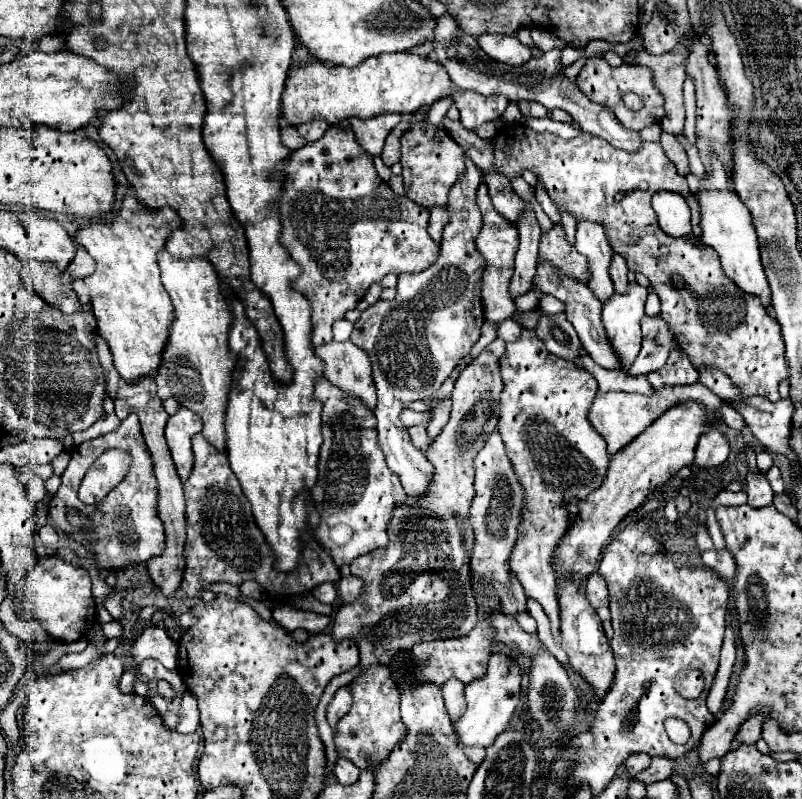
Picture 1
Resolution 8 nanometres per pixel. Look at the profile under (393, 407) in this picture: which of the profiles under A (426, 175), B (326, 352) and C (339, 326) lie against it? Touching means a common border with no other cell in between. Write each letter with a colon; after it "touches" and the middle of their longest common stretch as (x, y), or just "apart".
A: touches (455, 181)
B: touches (371, 369)
C: touches (351, 331)

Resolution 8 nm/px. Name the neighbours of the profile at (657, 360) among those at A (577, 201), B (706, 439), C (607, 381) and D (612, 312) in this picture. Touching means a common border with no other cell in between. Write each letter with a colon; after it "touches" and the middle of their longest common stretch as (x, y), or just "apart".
A: touches (669, 330)
B: apart
C: touches (636, 375)
D: touches (640, 343)

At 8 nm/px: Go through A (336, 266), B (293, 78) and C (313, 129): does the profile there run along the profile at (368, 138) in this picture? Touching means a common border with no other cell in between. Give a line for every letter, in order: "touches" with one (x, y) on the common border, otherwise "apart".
A: touches (356, 140)
B: touches (359, 117)
C: apart

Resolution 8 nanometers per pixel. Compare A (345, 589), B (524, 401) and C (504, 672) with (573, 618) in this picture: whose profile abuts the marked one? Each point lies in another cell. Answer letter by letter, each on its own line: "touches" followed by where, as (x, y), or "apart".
A: apart
B: touches (558, 610)
C: apart

